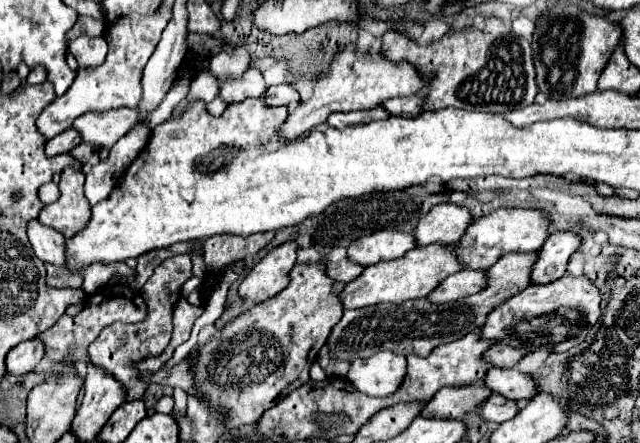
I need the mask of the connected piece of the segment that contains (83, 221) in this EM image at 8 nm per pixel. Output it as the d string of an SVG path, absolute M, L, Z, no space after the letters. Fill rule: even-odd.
M67 167L59 181L61 197L55 203L45 205L39 215L43 225L57 229L67 239L87 227L87 219L91 219L91 205L83 195L83 183L85 173Z

